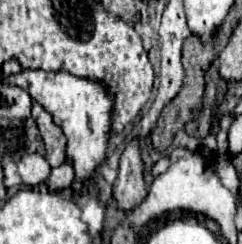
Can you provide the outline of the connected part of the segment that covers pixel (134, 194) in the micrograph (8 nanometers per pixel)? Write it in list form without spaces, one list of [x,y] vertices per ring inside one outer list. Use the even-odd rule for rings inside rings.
[[[132,140],[120,158],[120,172],[112,186],[112,196],[116,200],[116,206],[124,212],[134,210],[146,198],[138,140]]]

